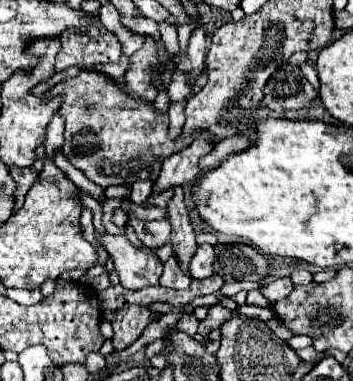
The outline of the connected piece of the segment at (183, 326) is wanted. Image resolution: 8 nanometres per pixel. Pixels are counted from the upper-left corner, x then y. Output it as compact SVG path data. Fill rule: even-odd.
M191 314L191 316L183 316L183 318L179 320L179 324L175 326L175 330L183 330L185 334L193 336L193 334L197 334L197 326L199 326L199 322L197 322L195 314Z

